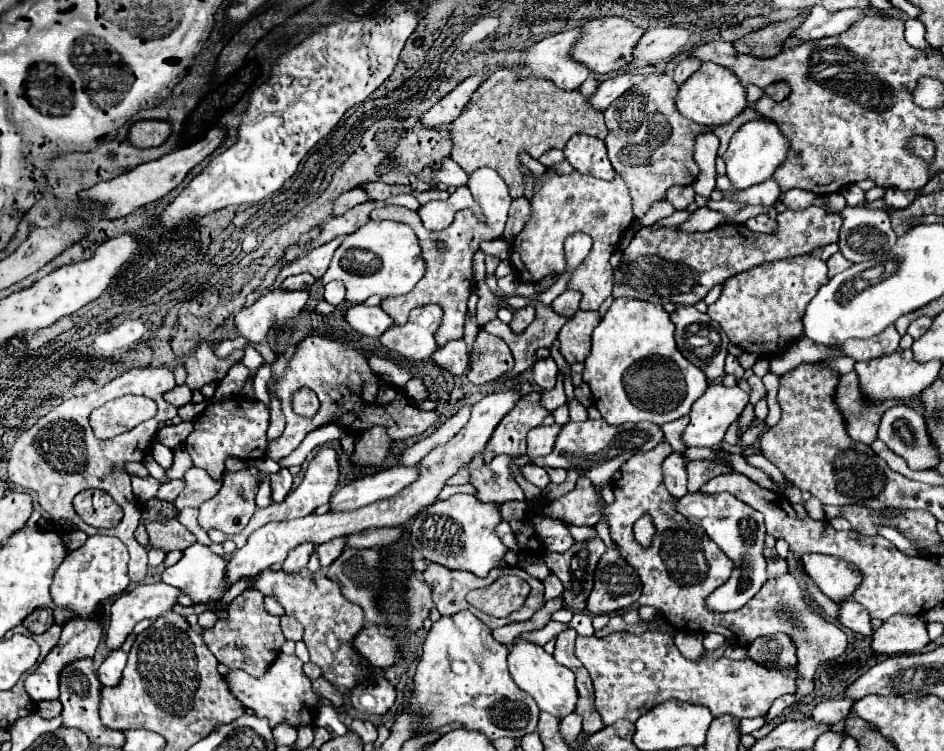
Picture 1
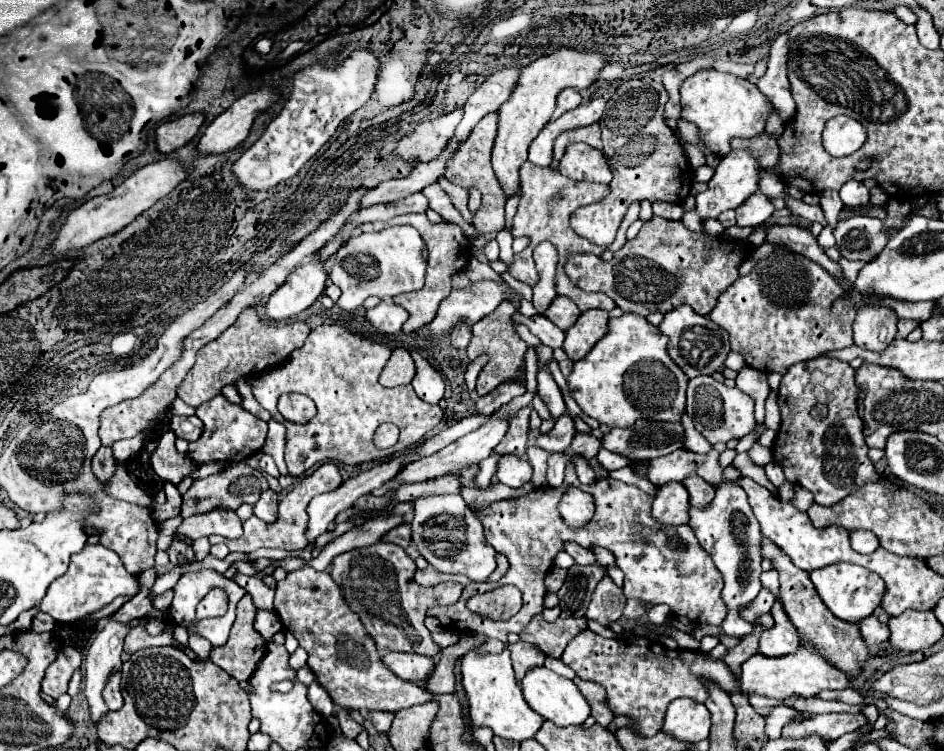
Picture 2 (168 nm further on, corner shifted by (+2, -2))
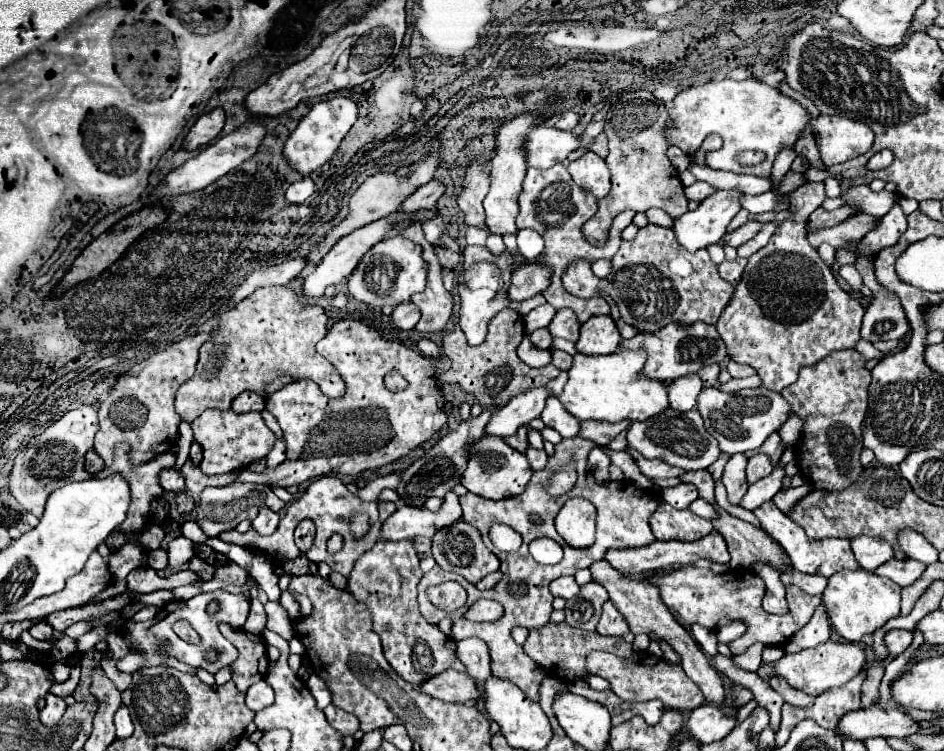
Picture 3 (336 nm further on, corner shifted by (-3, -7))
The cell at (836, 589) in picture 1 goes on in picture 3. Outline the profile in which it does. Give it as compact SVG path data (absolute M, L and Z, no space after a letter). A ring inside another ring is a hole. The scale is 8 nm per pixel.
M865 570L837 572L835 576L829 578L829 584L823 592L823 606L829 612L833 628L847 642L859 642L861 638L879 630L887 620L899 614L899 604L901 604L901 588L887 578L879 578Z

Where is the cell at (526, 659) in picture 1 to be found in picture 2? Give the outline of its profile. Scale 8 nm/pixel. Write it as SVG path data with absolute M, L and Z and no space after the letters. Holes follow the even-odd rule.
M546 667L530 669L530 671L526 673L526 677L522 679L522 691L524 691L524 697L526 697L528 705L530 705L538 715L542 715L544 719L552 721L552 723L558 725L558 727L582 725L582 723L590 717L590 705L588 705L588 701L584 699L584 695L578 691L578 687L576 687L570 679L556 675L554 671L548 671Z

